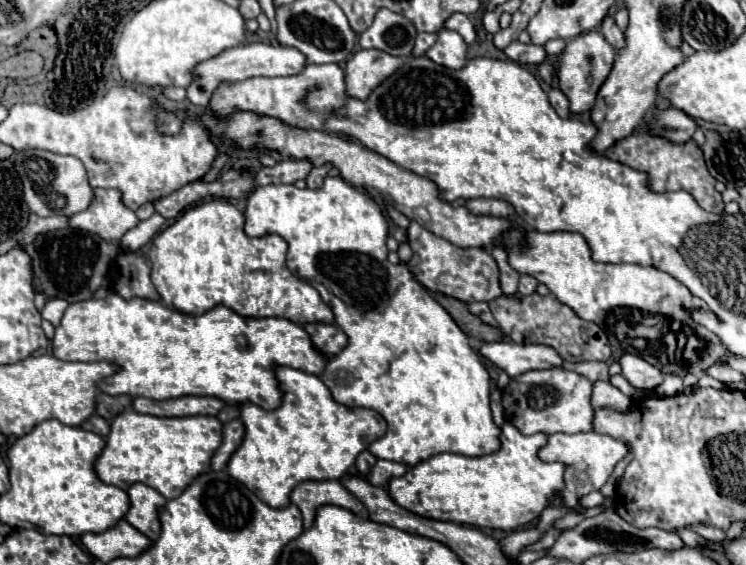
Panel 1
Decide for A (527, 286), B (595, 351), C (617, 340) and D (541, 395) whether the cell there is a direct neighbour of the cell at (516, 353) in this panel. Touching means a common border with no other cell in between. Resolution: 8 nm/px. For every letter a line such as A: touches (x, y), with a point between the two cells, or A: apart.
A: apart
B: touches (536, 343)
C: apart
D: touches (534, 369)

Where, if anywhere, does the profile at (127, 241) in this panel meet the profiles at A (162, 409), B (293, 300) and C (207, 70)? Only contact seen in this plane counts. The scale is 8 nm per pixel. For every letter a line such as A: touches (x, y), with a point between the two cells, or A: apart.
A: apart
B: touches (156, 234)
C: apart

